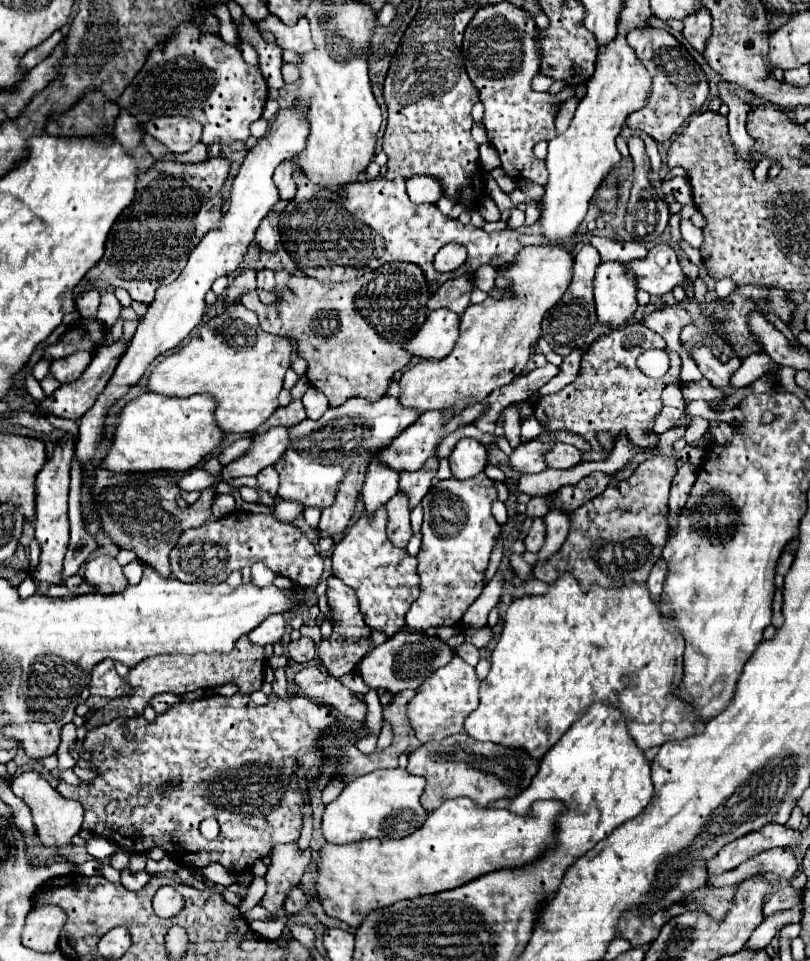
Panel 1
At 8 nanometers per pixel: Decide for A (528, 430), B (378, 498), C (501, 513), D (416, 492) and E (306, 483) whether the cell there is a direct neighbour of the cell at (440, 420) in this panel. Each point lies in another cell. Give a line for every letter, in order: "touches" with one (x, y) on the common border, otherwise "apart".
A: apart
B: touches (386, 464)
C: apart
D: touches (419, 467)
E: touches (397, 435)

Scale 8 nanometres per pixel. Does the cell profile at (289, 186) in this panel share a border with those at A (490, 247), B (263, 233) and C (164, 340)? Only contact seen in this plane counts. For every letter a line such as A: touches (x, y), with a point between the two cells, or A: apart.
A: touches (296, 186)
B: apart
C: touches (273, 175)

